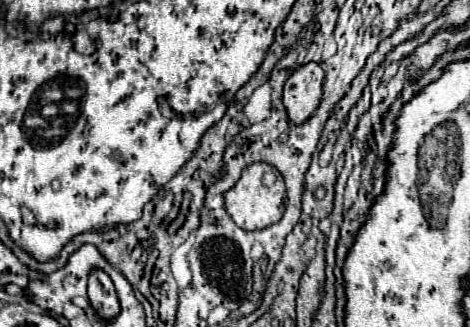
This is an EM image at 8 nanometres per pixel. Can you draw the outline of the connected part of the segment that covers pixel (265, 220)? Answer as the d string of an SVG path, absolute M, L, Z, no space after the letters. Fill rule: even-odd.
M253 163L253 165L249 165L243 171L241 179L237 181L237 185L225 193L227 213L245 231L259 231L259 229L271 227L277 221L281 221L283 211L285 211L285 201L287 201L287 195L285 195L283 177L281 177L279 171L275 171L275 167L271 167L267 163ZM265 173L273 173L275 175L275 185L263 185L263 175Z

